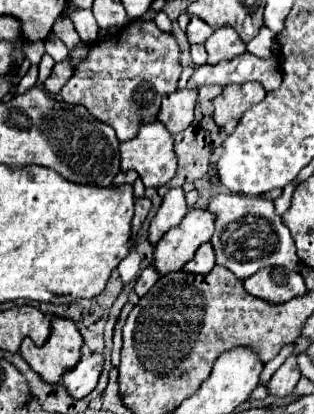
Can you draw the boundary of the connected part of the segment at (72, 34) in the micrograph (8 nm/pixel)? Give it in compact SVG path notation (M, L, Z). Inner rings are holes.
M66 16L58 18L58 22L54 24L52 32L54 32L54 34L56 34L64 44L66 44L68 50L72 50L72 48L76 48L76 46L80 44L80 36L74 29L74 24L72 24Z

